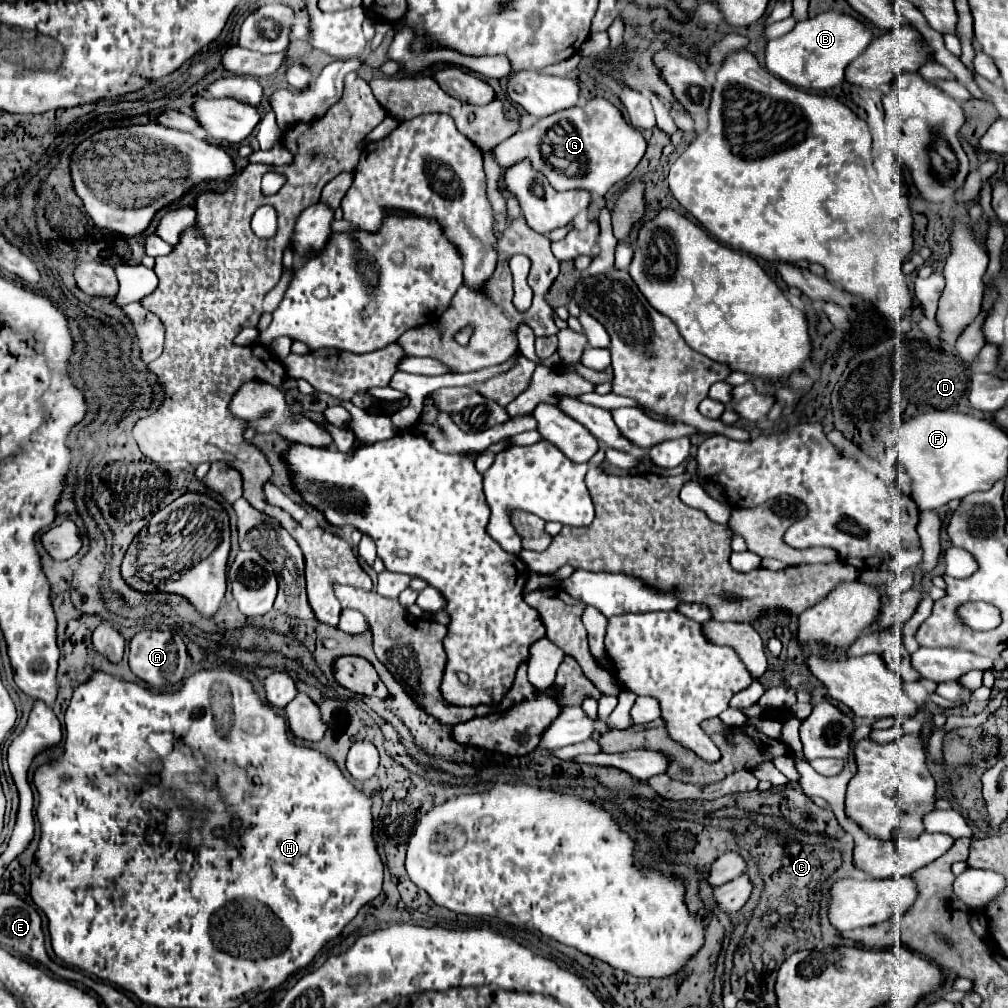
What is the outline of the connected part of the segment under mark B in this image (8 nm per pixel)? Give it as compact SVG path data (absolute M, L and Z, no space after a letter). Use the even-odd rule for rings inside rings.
M823 12L805 22L797 22L795 28L775 40L767 42L765 66L771 74L779 76L791 86L803 90L827 90L843 82L843 72L873 40L871 30L853 16Z

